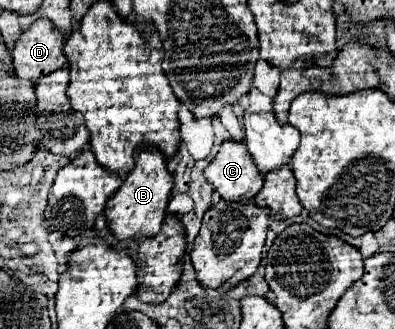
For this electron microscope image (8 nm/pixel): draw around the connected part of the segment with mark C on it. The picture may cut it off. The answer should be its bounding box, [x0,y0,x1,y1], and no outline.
[205,141,263,203]

